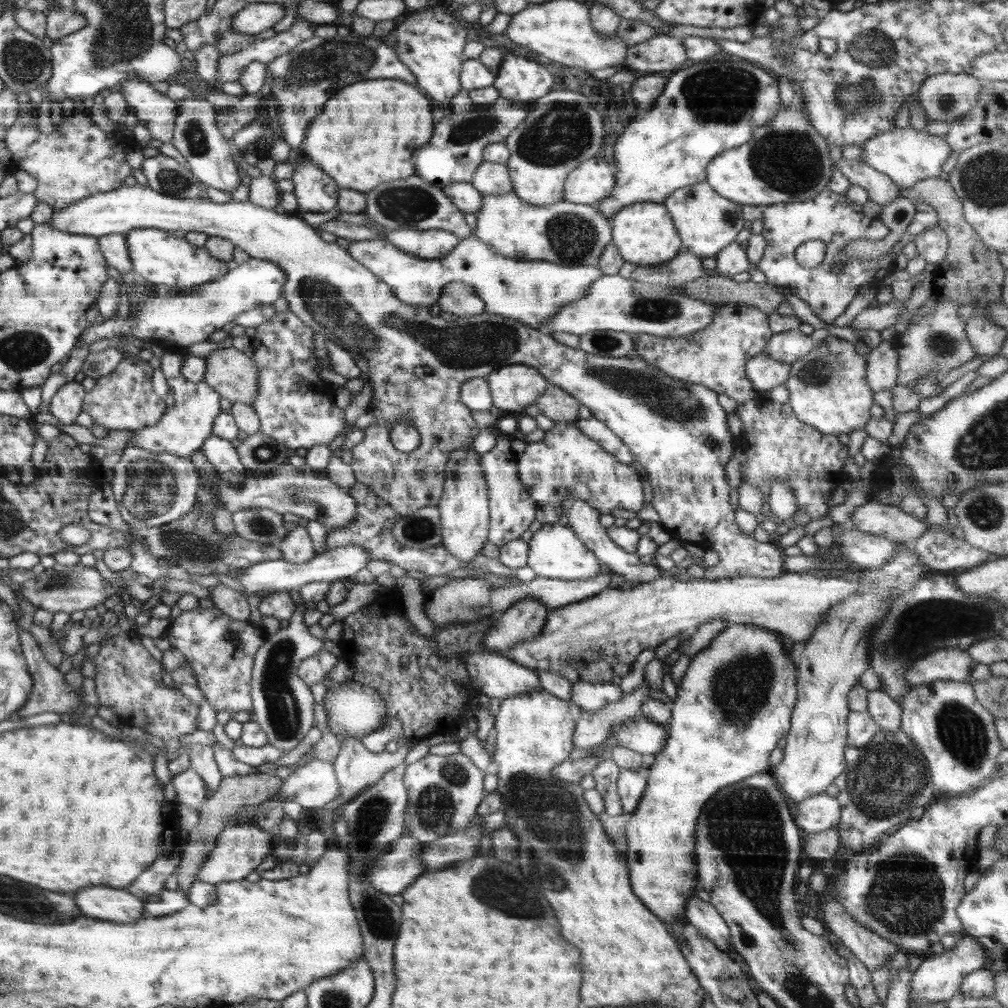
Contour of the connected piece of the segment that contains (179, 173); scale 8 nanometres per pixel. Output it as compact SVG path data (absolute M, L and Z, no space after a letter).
M158 154L142 163L148 187L164 196L188 198L190 200L212 200L224 204L234 200L234 194L208 186L200 182L189 169L187 163L179 163L174 158Z

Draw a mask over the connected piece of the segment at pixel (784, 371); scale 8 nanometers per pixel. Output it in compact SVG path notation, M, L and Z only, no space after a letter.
M758 353L746 362L746 376L757 392L769 391L786 382L791 364L772 360L766 353Z

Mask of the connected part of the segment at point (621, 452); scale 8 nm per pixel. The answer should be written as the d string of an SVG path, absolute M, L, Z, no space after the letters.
M580 418L574 421L576 427L588 437L598 441L606 451L610 451L616 460L623 463L636 462L634 454L630 453L630 447L624 444L620 438L618 438L608 425L602 419L588 418L588 420L582 420Z

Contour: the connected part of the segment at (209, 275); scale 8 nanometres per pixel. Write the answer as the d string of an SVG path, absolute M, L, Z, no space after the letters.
M136 228L125 233L131 272L145 283L179 290L190 288L222 278L231 269L228 263L217 260L202 246L193 246L186 239L176 237L171 231L155 228Z

